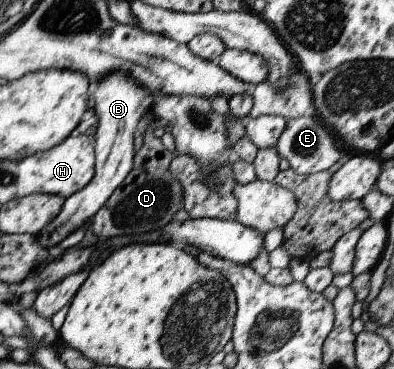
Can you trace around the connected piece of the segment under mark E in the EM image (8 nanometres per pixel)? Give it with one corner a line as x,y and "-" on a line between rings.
304,115
286,122
286,128
274,147
280,157
287,159
291,169
299,175
323,173
336,164
342,156
339,146
335,144
330,129
316,115

